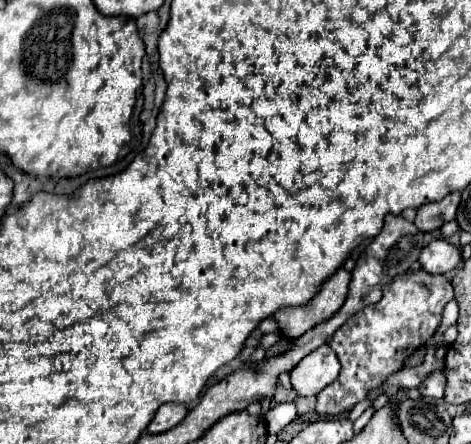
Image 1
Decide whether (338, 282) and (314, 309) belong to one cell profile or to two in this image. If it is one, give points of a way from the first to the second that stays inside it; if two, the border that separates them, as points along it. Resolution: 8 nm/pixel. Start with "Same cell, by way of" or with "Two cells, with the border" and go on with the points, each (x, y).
Same cell, by way of (325, 293)

